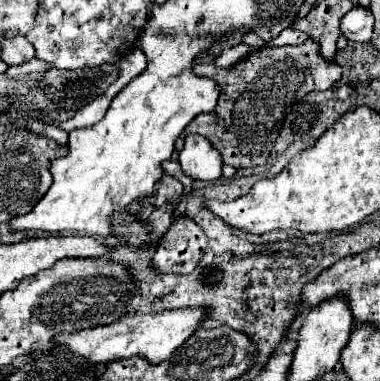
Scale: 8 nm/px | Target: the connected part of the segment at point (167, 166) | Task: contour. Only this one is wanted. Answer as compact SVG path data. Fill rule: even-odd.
M167 159L165 163L163 163L163 171L167 173L167 175L171 175L171 177L175 177L175 179L179 179L181 183L183 183L183 197L187 197L187 193L191 191L191 183L193 183L193 179L191 177L187 177L183 171L181 171L181 165L177 163L177 161L173 161L173 159Z

